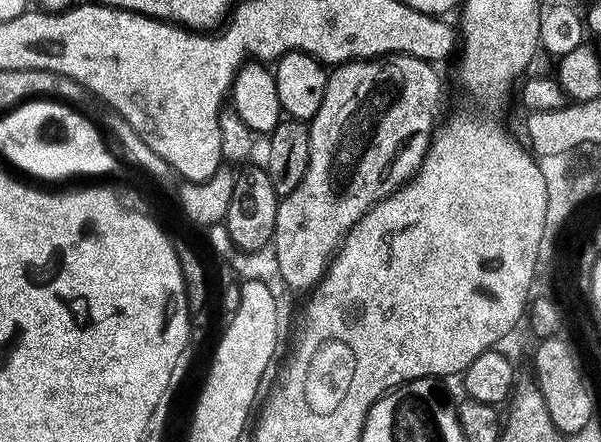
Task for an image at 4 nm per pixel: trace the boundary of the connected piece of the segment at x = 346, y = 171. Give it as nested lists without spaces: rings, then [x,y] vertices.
[[[385,55],[383,59],[362,59],[359,63],[345,63],[344,66],[335,68],[328,76],[328,88],[326,89],[326,101],[322,101],[322,109],[318,109],[318,113],[310,120],[310,128],[312,136],[310,137],[310,165],[306,169],[305,179],[290,196],[282,199],[280,208],[278,209],[276,236],[274,240],[274,249],[276,247],[276,267],[280,270],[280,279],[292,291],[311,292],[319,287],[320,282],[324,279],[324,274],[328,272],[332,266],[334,256],[344,245],[344,240],[354,229],[354,225],[358,225],[358,221],[362,219],[370,211],[383,201],[392,196],[393,188],[391,186],[384,187],[384,182],[388,179],[388,174],[392,171],[392,166],[400,159],[400,154],[413,143],[416,151],[408,151],[404,155],[404,163],[411,169],[419,168],[426,156],[428,149],[432,145],[434,132],[437,130],[438,124],[441,122],[440,114],[444,111],[444,79],[439,75],[437,68],[433,64],[415,59],[413,55]]]

